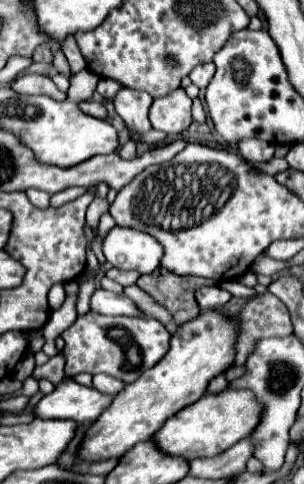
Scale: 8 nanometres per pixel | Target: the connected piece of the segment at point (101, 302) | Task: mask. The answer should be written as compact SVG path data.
M100 288L94 292L90 308L98 314L110 314L110 316L140 316L140 318L144 316L128 296Z

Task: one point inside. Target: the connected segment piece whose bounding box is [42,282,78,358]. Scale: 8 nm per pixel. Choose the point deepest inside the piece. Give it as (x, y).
(59, 320)

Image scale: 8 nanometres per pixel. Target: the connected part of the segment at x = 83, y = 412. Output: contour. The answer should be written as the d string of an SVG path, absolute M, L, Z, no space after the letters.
M64 378L52 394L44 396L34 414L38 418L70 418L78 422L76 436L70 444L80 444L96 418L112 404L112 394L100 394L96 388L80 386L72 378Z

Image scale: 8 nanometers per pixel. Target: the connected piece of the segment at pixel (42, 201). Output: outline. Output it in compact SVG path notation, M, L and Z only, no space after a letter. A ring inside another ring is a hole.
M28 190L26 194L32 200L32 204L38 208L46 208L50 202L50 194L44 194L44 190Z

